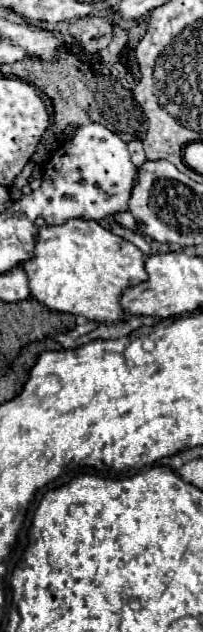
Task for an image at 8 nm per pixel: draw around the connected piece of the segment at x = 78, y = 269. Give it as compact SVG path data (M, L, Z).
M43 220L37 222L41 234L37 236L35 258L23 264L33 298L49 310L85 316L91 322L97 320L107 326L123 322L127 318L121 306L123 290L147 280L141 250L93 220L69 220L63 226L45 226Z

